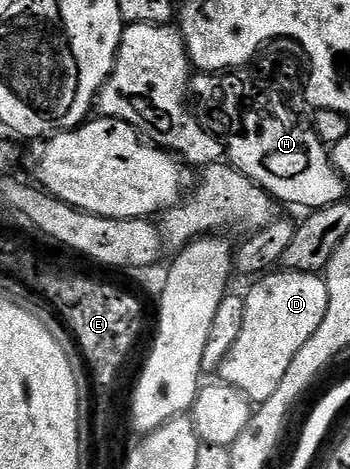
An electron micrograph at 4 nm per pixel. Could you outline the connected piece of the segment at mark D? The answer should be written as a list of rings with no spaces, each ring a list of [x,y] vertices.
[[[275,269],[262,277],[256,278],[251,292],[245,295],[245,321],[241,324],[241,333],[233,349],[229,349],[229,357],[219,366],[217,375],[222,382],[241,391],[252,404],[258,405],[269,401],[273,393],[277,393],[277,385],[281,385],[281,377],[293,365],[293,357],[301,353],[305,341],[317,333],[321,321],[325,321],[325,309],[329,309],[329,289],[327,280],[322,274],[310,271],[289,271]]]

